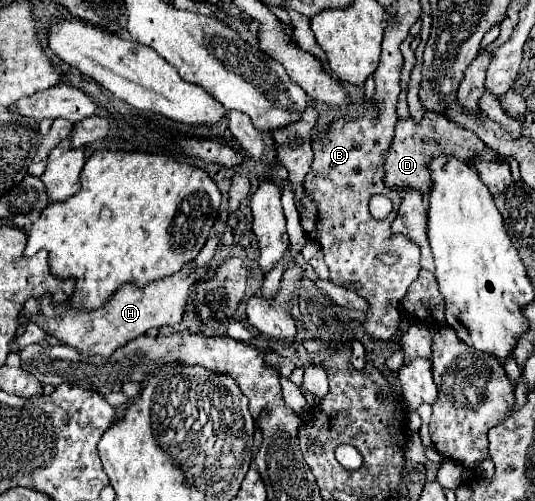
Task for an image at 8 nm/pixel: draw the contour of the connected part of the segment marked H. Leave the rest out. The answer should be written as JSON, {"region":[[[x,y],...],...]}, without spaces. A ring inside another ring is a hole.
{"region":[[[188,264],[180,272],[164,280],[152,282],[142,290],[132,284],[126,284],[106,302],[104,308],[90,314],[74,312],[74,308],[70,308],[68,302],[52,306],[50,298],[44,296],[40,298],[40,302],[34,300],[26,302],[26,318],[30,322],[36,322],[48,336],[54,336],[62,344],[76,348],[82,356],[94,356],[94,354],[110,356],[116,348],[122,348],[126,342],[138,338],[140,334],[146,334],[146,330],[150,328],[178,324],[182,320],[184,306],[190,298],[190,288],[194,286],[196,280],[204,278],[204,274],[206,270],[192,270],[192,266]],[[38,306],[40,306],[40,314],[38,314]]]}

